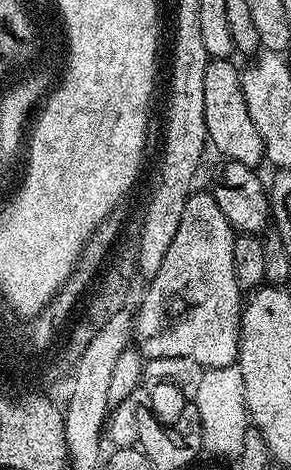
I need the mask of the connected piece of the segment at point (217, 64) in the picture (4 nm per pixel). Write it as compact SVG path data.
M214 58L206 68L206 132L211 149L216 149L221 154L221 159L256 168L259 167L259 162L263 163L266 158L264 141L258 128L254 128L254 120L250 120L250 108L246 108L246 96L240 83L242 70L234 63L235 61L226 58Z

